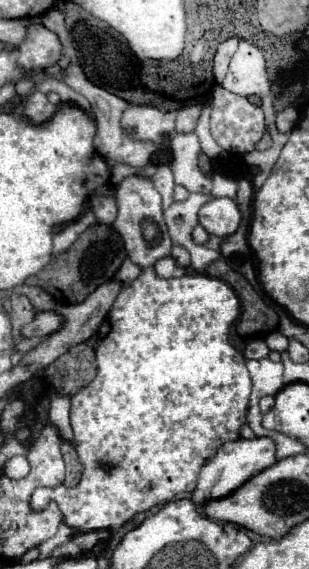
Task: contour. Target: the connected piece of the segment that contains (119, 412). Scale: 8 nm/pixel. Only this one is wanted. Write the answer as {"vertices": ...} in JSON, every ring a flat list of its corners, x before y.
{"vertices":[[128,176,116,186,116,202,118,216,112,226,122,236,128,258,138,264,142,272,116,296,98,328,96,378,70,398,70,424,76,452,84,466,82,480,74,488,36,488,30,498,30,506,38,512,54,500,64,524,74,528,76,534,94,530,116,532,124,522,134,518,134,514,166,504,174,496,190,494,196,488,200,468,216,456,220,444,240,438,252,388,246,360,228,338,228,330,240,312,234,290,222,280,202,274,186,274,168,280,156,276,154,264,170,256,172,242,162,218,162,200,152,180]]}

